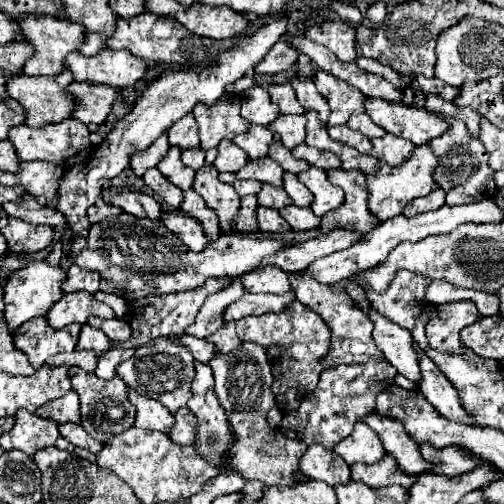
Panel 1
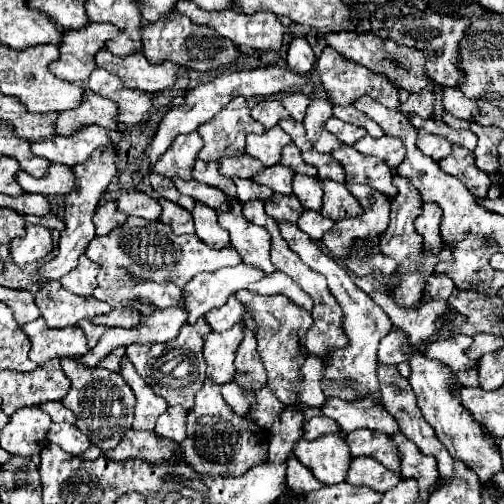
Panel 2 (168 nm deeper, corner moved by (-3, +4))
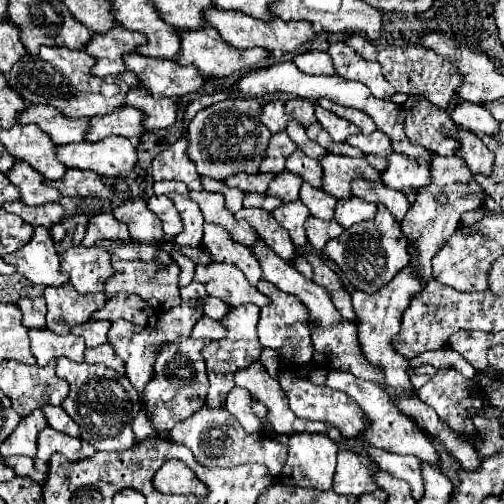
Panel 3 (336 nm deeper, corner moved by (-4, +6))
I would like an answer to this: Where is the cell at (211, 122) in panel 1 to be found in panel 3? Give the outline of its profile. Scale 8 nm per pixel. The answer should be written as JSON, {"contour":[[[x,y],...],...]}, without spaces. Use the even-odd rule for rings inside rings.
{"contour":[[[227,98],[199,110],[187,128],[187,156],[195,162],[197,172],[215,180],[225,180],[239,172],[259,172],[271,138],[271,132],[261,124],[259,114],[261,104],[255,98]]]}

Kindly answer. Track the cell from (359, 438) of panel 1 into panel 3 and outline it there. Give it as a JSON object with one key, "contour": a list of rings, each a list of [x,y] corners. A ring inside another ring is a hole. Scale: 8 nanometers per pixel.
{"contour":[[[369,446],[369,454],[373,454],[373,458],[377,458],[377,462],[381,462],[381,466],[385,466],[391,474],[397,474],[399,478],[411,484],[411,494],[415,502],[423,496],[423,476],[421,476],[419,458],[389,454],[387,450],[377,450],[373,446]]]}

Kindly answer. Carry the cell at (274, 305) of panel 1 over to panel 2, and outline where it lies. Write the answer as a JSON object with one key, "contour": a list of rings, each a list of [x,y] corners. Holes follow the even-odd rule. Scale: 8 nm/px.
{"contour":[[[232,296],[224,306],[214,308],[212,312],[208,312],[206,322],[212,326],[214,332],[226,332],[232,326],[236,326],[244,318],[244,314],[246,314],[244,304],[238,298]]]}

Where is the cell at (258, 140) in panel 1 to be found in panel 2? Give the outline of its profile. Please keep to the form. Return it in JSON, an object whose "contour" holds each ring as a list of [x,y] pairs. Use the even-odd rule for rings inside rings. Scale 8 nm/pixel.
{"contour":[[[270,128],[264,134],[248,134],[246,136],[246,152],[258,158],[264,166],[272,166],[280,162],[280,152],[284,144],[290,142],[290,136],[280,128]]]}

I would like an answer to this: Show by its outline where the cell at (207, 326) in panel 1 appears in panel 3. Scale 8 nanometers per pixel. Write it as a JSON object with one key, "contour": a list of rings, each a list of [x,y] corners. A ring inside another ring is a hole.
{"contour":[[[181,338],[177,344],[161,346],[153,370],[153,380],[143,390],[143,402],[149,422],[157,434],[173,430],[173,426],[205,406],[205,394],[209,388],[205,360],[201,358],[203,346],[209,342],[195,338]]]}

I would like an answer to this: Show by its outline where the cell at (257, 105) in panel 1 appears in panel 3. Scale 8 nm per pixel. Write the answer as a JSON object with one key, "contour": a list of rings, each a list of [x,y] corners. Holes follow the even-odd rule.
{"contour":[[[269,102],[269,104],[263,106],[261,122],[271,130],[271,134],[277,134],[277,132],[285,130],[289,120],[291,120],[291,116],[285,112],[283,102]]]}

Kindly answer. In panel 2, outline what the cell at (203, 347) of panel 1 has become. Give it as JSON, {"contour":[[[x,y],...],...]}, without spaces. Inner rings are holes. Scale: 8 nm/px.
{"contour":[[[236,324],[228,332],[210,332],[204,336],[204,360],[208,364],[206,374],[218,384],[234,380],[234,352],[242,340],[242,328]]]}

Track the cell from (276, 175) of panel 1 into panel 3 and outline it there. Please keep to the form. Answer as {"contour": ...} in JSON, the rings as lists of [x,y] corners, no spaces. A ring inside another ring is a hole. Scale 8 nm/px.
{"contour":[[[285,170],[285,174],[277,174],[269,184],[269,196],[277,196],[283,202],[295,202],[299,200],[301,184],[303,182],[297,178],[297,174],[289,174],[289,170]]]}

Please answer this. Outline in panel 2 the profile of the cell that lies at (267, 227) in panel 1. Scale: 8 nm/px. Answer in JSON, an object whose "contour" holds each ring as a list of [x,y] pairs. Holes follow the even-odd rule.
{"contour":[[[280,222],[278,226],[280,226],[282,238],[284,238],[284,240],[288,242],[288,246],[302,258],[302,262],[304,262],[306,266],[310,266],[312,270],[316,270],[316,272],[320,272],[320,274],[326,276],[328,288],[332,290],[334,298],[338,300],[338,304],[340,304],[342,310],[344,310],[344,332],[346,332],[348,338],[350,338],[350,346],[348,346],[348,348],[342,348],[342,350],[336,350],[336,352],[332,354],[332,358],[326,362],[324,376],[326,376],[328,380],[336,380],[336,382],[340,382],[340,380],[344,380],[344,378],[352,378],[352,380],[356,380],[356,388],[342,388],[342,386],[338,386],[338,384],[330,384],[330,386],[324,388],[324,394],[326,394],[326,396],[338,396],[340,400],[354,400],[354,396],[356,396],[356,392],[358,392],[362,398],[374,394],[376,400],[380,400],[380,394],[378,394],[378,392],[380,392],[380,390],[378,390],[378,378],[376,378],[376,350],[378,350],[380,340],[382,340],[388,332],[392,332],[392,328],[394,328],[392,322],[390,322],[390,318],[384,314],[384,310],[382,310],[378,304],[372,302],[372,298],[370,298],[366,292],[362,292],[362,290],[352,282],[350,274],[344,272],[344,270],[336,264],[336,260],[334,260],[330,254],[326,254],[314,240],[310,240],[308,234],[300,232],[300,228],[298,228],[296,224],[292,224],[292,222]]]}

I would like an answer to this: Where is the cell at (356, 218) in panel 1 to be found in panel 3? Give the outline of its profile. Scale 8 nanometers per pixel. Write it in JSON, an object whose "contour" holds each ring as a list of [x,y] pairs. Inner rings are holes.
{"contour":[[[379,206],[377,216],[373,220],[351,226],[341,236],[337,236],[333,242],[329,242],[323,254],[339,266],[343,280],[351,288],[361,290],[365,294],[375,294],[377,290],[381,290],[381,286],[389,284],[391,278],[409,264],[407,238],[401,234],[401,226],[393,222],[393,216],[387,214],[383,206]]]}

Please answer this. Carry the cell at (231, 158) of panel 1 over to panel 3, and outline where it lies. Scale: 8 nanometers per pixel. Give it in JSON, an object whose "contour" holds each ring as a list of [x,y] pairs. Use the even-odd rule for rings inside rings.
{"contour":[[[261,172],[259,174],[235,174],[233,178],[227,178],[227,184],[235,186],[243,192],[261,192],[261,194],[265,194],[271,180],[273,180],[271,174],[261,174]]]}

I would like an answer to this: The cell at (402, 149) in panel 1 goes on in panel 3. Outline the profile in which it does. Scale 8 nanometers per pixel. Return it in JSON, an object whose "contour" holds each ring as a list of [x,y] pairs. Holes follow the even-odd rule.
{"contour":[[[375,130],[369,136],[365,136],[365,134],[349,136],[347,144],[363,150],[363,154],[377,154],[381,158],[387,158],[391,154],[391,140],[385,134],[381,134],[379,130]]]}

